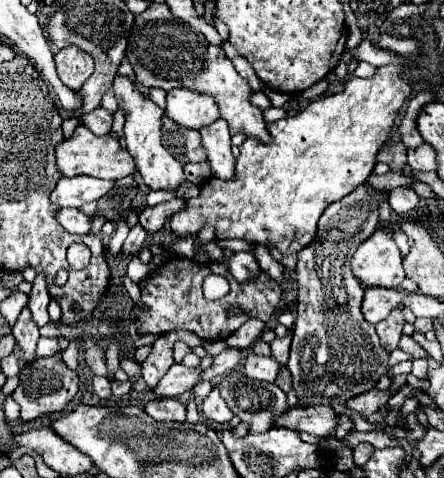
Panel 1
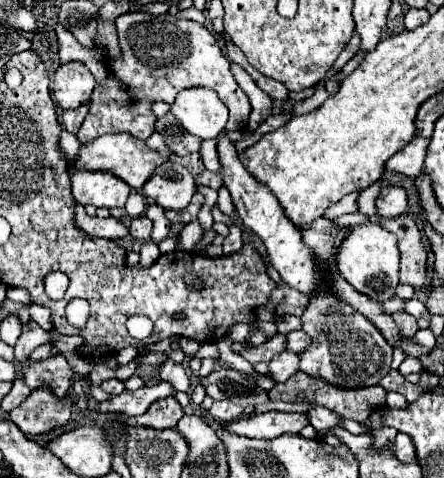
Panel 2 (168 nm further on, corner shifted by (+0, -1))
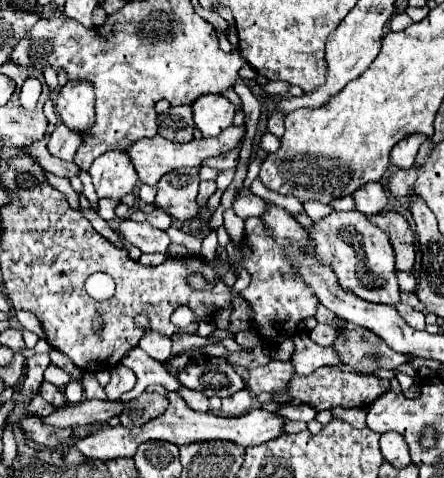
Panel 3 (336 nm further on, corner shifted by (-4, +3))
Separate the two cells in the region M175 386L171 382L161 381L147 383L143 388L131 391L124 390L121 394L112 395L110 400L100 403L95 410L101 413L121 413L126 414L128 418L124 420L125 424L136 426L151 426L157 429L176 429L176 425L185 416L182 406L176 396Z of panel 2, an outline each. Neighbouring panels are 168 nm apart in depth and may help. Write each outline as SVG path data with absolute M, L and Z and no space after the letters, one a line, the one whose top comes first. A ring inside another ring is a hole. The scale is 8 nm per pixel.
M161 381L147 383L143 388L131 391L124 390L121 394L112 395L110 400L100 403L95 410L101 413L121 413L128 417L144 414L152 403L176 396L175 386L171 382Z
M171 396L152 403L144 414L131 416L124 420L125 424L151 426L157 429L176 429L176 425L185 416L178 400Z

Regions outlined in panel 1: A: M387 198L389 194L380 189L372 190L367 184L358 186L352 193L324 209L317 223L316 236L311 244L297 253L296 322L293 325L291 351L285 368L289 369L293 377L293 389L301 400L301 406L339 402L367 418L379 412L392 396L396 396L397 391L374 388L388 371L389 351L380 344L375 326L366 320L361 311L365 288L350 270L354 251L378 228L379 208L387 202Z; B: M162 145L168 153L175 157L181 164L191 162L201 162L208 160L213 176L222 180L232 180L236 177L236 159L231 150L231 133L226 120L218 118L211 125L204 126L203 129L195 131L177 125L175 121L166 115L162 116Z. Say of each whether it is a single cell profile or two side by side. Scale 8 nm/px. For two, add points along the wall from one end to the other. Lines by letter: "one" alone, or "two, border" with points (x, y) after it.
A: two, border (373, 388), (360, 394), (355, 394), (345, 404)
B: two, border (199, 131), (200, 143), (207, 159)

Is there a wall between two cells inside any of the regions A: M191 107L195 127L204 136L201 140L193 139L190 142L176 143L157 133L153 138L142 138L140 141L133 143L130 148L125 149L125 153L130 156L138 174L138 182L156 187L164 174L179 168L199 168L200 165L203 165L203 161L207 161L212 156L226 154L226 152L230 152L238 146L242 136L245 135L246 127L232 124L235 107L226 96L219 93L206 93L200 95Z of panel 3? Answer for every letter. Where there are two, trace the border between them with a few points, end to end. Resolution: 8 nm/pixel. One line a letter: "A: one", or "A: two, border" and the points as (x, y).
A: two, border (232, 125), (229, 125), (215, 136), (204, 137)

